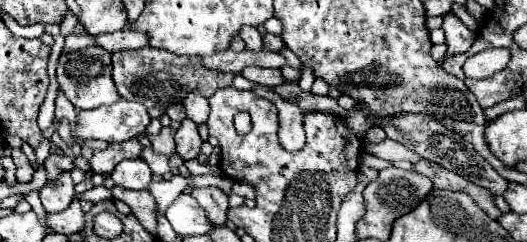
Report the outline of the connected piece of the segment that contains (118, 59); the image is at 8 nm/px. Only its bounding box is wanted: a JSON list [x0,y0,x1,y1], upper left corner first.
[113,47,231,109]

